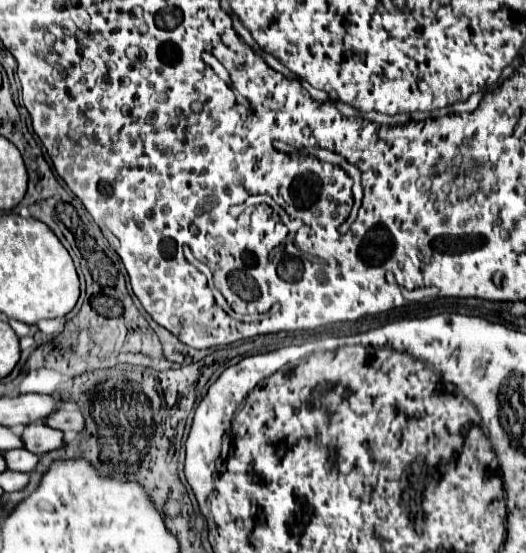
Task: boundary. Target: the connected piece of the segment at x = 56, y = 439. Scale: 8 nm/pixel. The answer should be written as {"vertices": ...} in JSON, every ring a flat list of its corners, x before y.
{"vertices":[[34,422,34,424,26,426,22,440,24,440,26,450,30,450,34,454,46,454,46,452,58,450,64,446,64,434,42,422]]}

